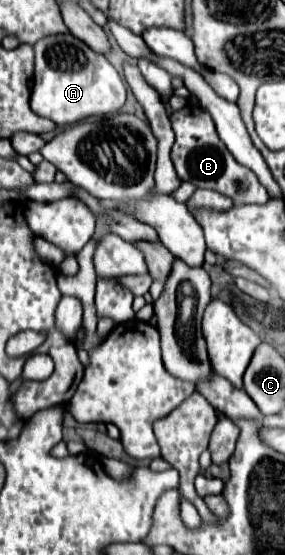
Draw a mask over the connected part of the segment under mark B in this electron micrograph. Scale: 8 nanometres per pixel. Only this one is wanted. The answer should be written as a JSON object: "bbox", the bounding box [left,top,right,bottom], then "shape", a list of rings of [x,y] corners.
{"bbox":[171,105,269,205],"shape":[[[185,105],[181,111],[173,111],[171,125],[175,131],[175,143],[171,149],[171,161],[181,181],[191,181],[201,189],[221,191],[223,195],[233,197],[235,205],[241,203],[265,203],[269,199],[265,187],[257,181],[253,171],[239,165],[229,149],[221,143],[215,131],[211,115],[199,105]]]}

